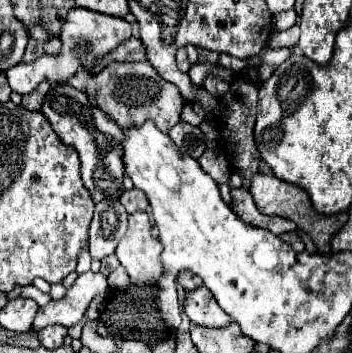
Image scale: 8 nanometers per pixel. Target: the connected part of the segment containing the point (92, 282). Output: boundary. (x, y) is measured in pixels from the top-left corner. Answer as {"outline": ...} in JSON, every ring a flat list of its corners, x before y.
{"outline":[[82,273,78,275,76,283,66,291,66,295,58,301,50,301,46,307,42,307,34,319,34,329,40,331,48,325,64,325,64,327,72,327,76,325,82,315,86,313,90,301,104,293,108,289,106,277,102,273]]}

